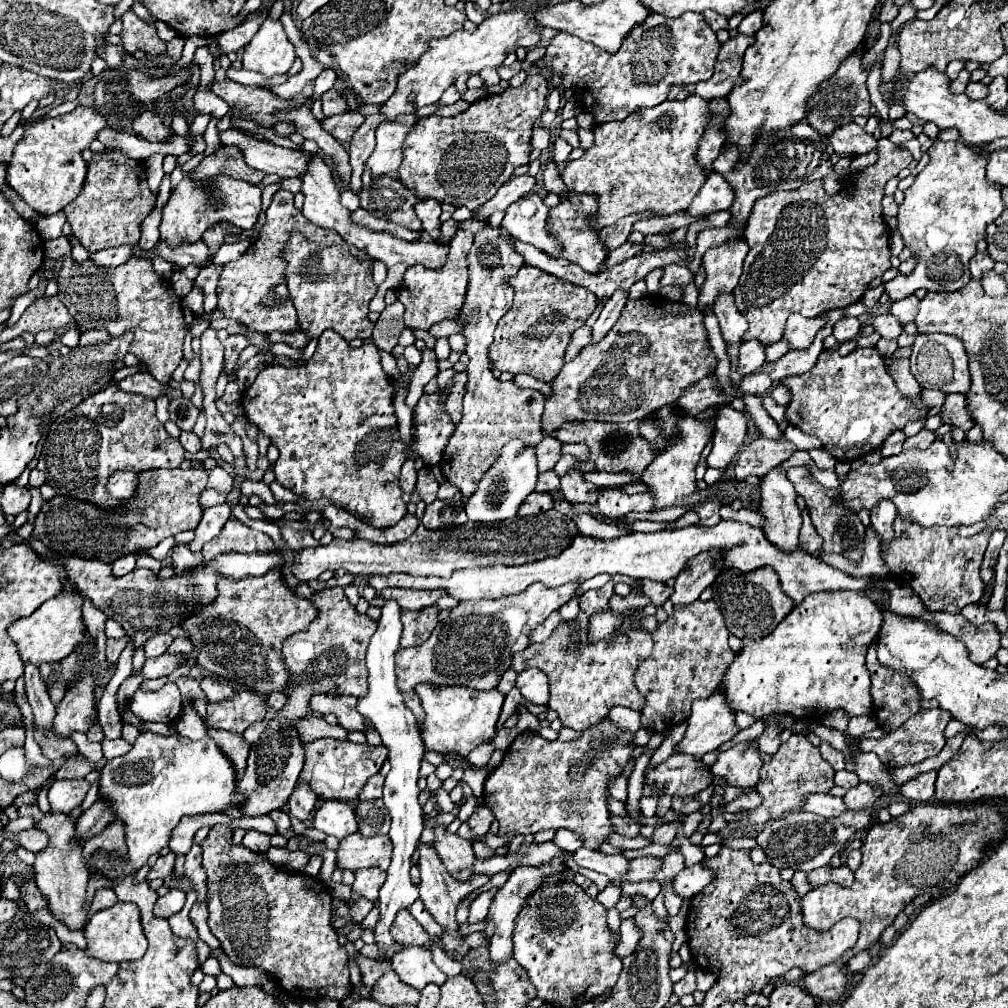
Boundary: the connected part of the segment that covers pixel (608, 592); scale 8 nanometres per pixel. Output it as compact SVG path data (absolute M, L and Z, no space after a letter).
M608 581L604 587L600 589L590 589L586 591L582 597L580 597L580 609L584 609L588 615L596 613L596 611L602 611L602 609L610 609L608 601L610 597L614 595L614 583Z

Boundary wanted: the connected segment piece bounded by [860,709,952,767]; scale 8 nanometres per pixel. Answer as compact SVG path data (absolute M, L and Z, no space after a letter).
M924 709L916 715L912 715L906 723L902 723L902 727L898 727L896 731L892 733L886 733L882 739L868 739L868 737L862 737L860 739L860 749L862 751L874 751L882 763L886 763L888 767L904 767L904 765L914 765L914 763L920 763L928 757L936 757L944 743L946 743L946 737L944 737L944 729L948 725L948 721L952 719L952 715L948 711L942 711L942 709Z

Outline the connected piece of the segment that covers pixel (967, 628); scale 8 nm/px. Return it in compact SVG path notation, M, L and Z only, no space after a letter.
M928 613L924 621L940 627L940 631L946 631L962 641L970 651L972 661L978 665L996 655L996 651L1001 647L1001 634L994 623L987 622L976 626L962 615L952 615L952 613Z

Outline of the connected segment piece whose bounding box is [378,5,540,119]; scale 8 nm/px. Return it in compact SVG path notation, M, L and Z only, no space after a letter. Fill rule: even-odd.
M516 7L508 13L498 13L492 17L486 17L482 25L478 25L478 29L474 33L460 29L448 37L442 39L434 39L430 49L418 59L416 65L408 67L402 75L398 75L398 89L396 93L380 105L380 115L384 115L386 119L394 119L400 113L414 113L418 107L424 105L432 105L436 101L440 101L442 93L456 83L456 79L460 75L466 73L480 73L486 67L500 67L502 61L506 59L508 53L516 51L516 47L534 47L540 41L540 35L534 33L536 21L534 21L534 11L538 7ZM410 95L416 95L414 101L410 101Z

